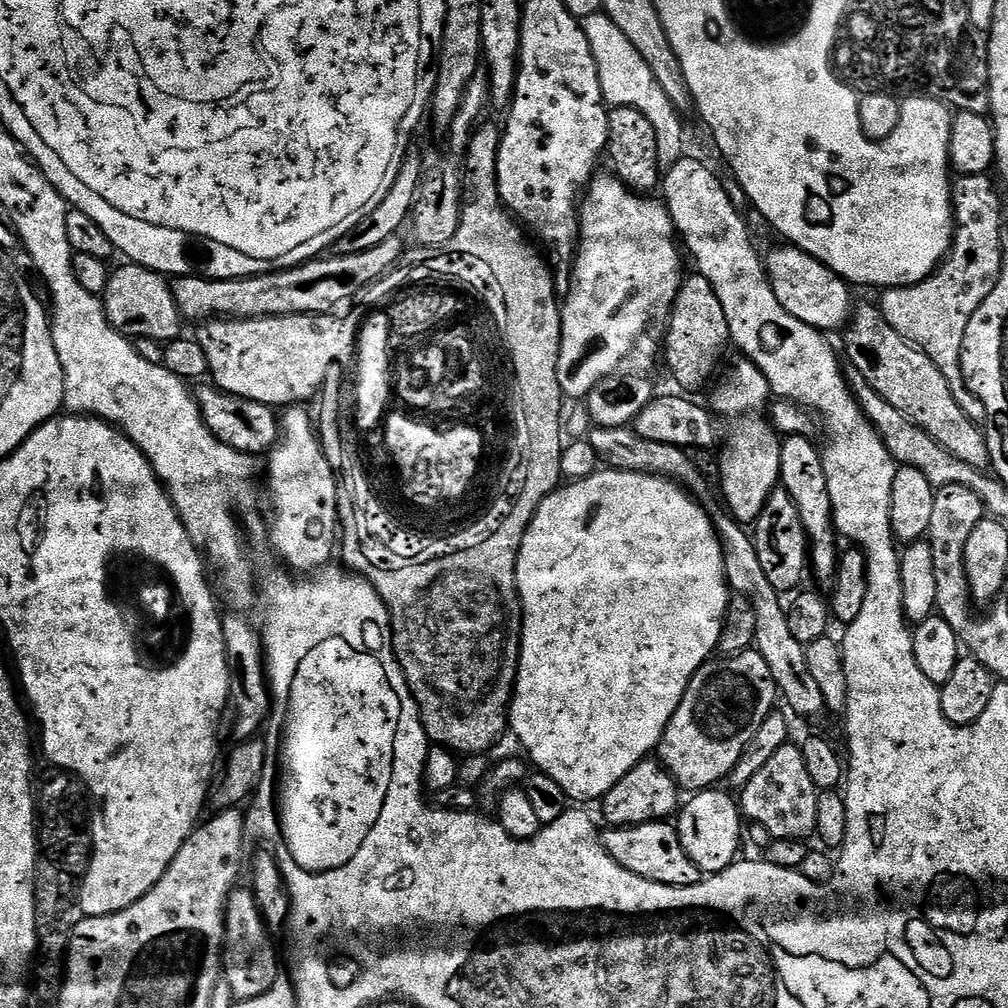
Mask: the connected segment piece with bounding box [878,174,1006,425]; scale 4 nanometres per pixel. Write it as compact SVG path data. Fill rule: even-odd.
M970 174L969 176L957 175L953 179L952 214L955 228L951 252L944 257L943 264L922 282L911 284L910 286L902 286L901 288L885 288L879 293L880 300L878 299L878 307L886 318L886 322L890 322L890 326L894 326L894 330L898 330L898 334L902 334L902 338L906 338L906 342L910 342L918 350L922 350L926 354L926 358L930 358L930 362L934 362L934 366L938 366L938 370L942 370L942 378L946 378L946 383L950 386L950 394L954 394L954 402L958 402L958 406L962 410L962 414L966 414L966 418L970 418L978 425L983 425L986 421L986 406L982 406L982 398L978 398L978 394L974 394L969 390L964 381L964 375L962 374L962 342L966 338L966 326L970 326L970 318L974 318L974 310L978 310L978 306L982 306L982 302L986 302L986 298L990 298L990 290L994 290L994 286L1002 274L1002 238L1006 235L1004 228L1004 204L1000 201L999 190L996 189L997 181L995 179L992 181L992 178L988 174Z

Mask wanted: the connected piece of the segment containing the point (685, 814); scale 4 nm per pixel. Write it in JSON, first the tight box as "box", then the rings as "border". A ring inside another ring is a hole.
{"box":[678,790,742,874],"border":[[[700,790],[695,793],[696,796],[692,801],[685,803],[678,812],[678,831],[680,834],[680,841],[686,850],[686,854],[694,863],[698,865],[701,873],[715,874],[726,870],[737,859],[740,844],[742,845],[742,812],[738,807],[737,801],[732,800],[724,792],[716,792],[720,790]]]}

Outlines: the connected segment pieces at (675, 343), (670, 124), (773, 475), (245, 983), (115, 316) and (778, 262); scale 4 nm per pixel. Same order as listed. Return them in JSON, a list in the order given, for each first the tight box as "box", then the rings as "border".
[{"box":[662,272,731,394],"border":[[[694,272],[687,275],[684,283],[680,285],[679,294],[676,295],[669,318],[670,326],[666,334],[666,346],[664,348],[663,345],[662,348],[663,352],[664,350],[666,352],[666,364],[675,382],[681,387],[679,389],[688,394],[696,394],[692,392],[698,392],[704,386],[706,388],[715,377],[721,363],[720,358],[731,341],[725,310],[714,292],[713,284],[700,273]]]},{"box":[582,12,685,168],"border":[[[603,12],[583,17],[582,26],[591,53],[594,54],[605,103],[612,108],[632,107],[640,110],[656,130],[660,164],[666,168],[673,166],[685,153],[684,126],[681,122],[683,119],[673,103],[666,98],[666,94],[651,73],[650,66],[646,65],[638,50],[627,41],[626,34],[622,33]]]},{"box":[710,354,782,526],"border":[[[736,354],[726,364],[719,369],[718,379],[710,388],[710,408],[722,421],[724,431],[722,447],[719,449],[720,492],[728,503],[726,508],[732,519],[741,526],[752,526],[762,514],[770,494],[780,484],[782,440],[772,429],[771,419],[766,415],[770,408],[770,389],[766,374],[762,374],[754,361],[743,354]]]},{"box":[222,887,281,1001],"border":[[[233,887],[224,903],[224,951],[222,953],[222,980],[230,986],[236,1001],[258,998],[266,994],[281,975],[276,952],[272,949],[270,929],[261,914],[251,887]]]},{"box":[102,263,182,342],"border":[[[125,263],[125,268],[120,268],[111,273],[106,282],[106,290],[102,294],[104,313],[112,328],[117,328],[123,336],[135,339],[152,339],[157,342],[181,339],[180,324],[182,317],[176,310],[176,302],[170,291],[170,284],[161,273],[154,268],[145,268],[143,264]]]},{"box":[766,246,854,330],"border":[[[795,246],[783,247],[774,249],[769,256],[766,256],[768,279],[772,282],[772,289],[778,298],[778,302],[782,302],[784,309],[790,314],[794,314],[794,318],[798,318],[798,322],[806,322],[812,328],[821,330],[829,330],[828,328],[843,329],[849,323],[854,311],[852,296],[848,293],[850,291],[849,285],[837,272],[831,272],[822,262],[818,262],[813,256],[806,254],[800,248]]]}]

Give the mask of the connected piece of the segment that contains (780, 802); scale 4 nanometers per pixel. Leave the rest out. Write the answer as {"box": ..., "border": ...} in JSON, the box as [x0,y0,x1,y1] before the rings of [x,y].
{"box":[738,744,818,840],"border":[[[783,744],[778,754],[774,754],[774,758],[770,758],[754,778],[750,778],[748,785],[739,793],[738,804],[749,821],[760,823],[774,838],[804,840],[816,830],[818,789],[806,768],[803,747],[796,745],[795,748],[794,744]]]}

